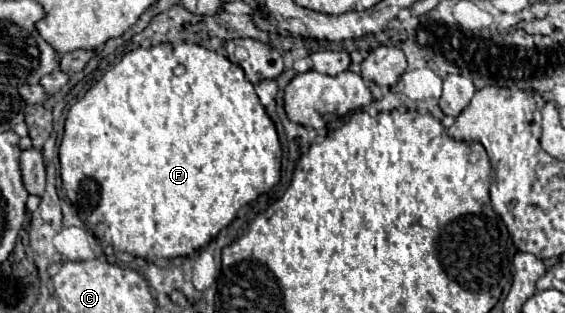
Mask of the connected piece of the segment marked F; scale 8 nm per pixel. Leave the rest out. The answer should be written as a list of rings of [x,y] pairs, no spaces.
[[[162,43],[150,49],[138,47],[126,53],[120,63],[108,69],[104,77],[70,107],[64,123],[64,137],[59,145],[62,183],[80,219],[88,225],[88,229],[98,237],[102,245],[112,245],[116,251],[126,251],[146,261],[152,261],[152,257],[174,259],[180,255],[192,255],[196,249],[208,245],[224,227],[232,223],[240,207],[252,203],[262,193],[268,193],[280,181],[280,161],[282,145],[276,127],[268,117],[266,109],[262,107],[252,83],[242,73],[242,67],[234,65],[232,61],[228,61],[228,57],[216,51],[210,51],[194,43]]]

